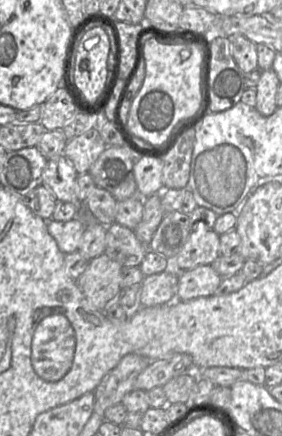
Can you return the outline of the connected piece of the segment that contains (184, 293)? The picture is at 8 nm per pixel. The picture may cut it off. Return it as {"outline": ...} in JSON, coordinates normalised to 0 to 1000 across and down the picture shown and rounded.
{"outline":[[[748,608],[631,622],[624,686],[645,690],[762,677],[787,635]]]}

